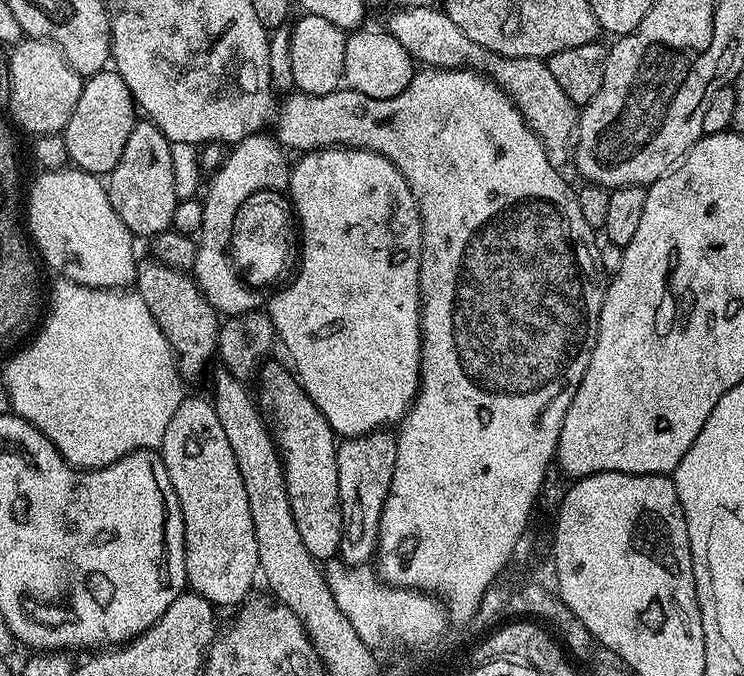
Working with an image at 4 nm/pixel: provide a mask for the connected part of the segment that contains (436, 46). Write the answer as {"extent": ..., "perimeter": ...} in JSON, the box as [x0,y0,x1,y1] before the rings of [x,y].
{"extent":[386,7,578,169],"perimeter":[[[439,7],[434,8],[396,8],[386,24],[386,30],[402,46],[406,46],[417,65],[429,68],[471,68],[493,80],[514,102],[530,130],[542,142],[550,166],[558,169],[574,156],[574,141],[578,131],[578,105],[566,98],[566,90],[558,86],[554,74],[550,74],[544,60],[510,58],[470,42],[454,22]]]}

